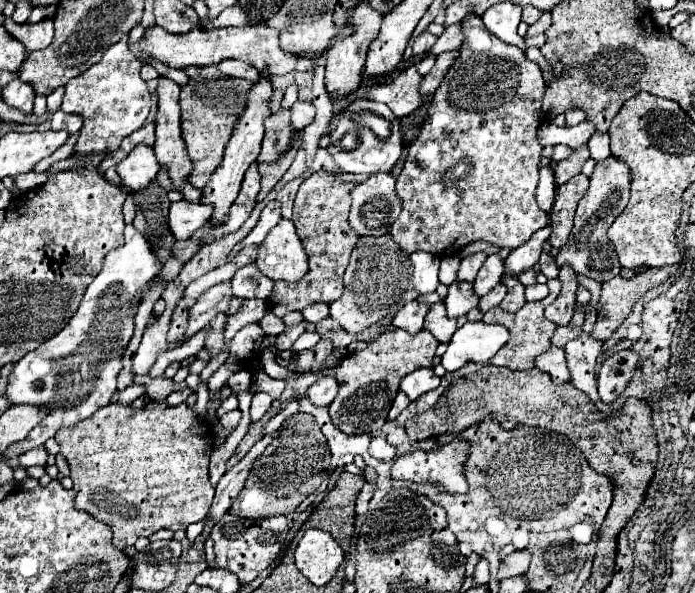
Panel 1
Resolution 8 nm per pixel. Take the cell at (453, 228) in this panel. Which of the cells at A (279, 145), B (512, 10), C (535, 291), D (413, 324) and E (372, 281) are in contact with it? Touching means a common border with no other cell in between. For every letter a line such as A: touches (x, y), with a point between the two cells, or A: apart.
A: apart
B: touches (497, 35)
C: apart
D: apart
E: touches (397, 244)

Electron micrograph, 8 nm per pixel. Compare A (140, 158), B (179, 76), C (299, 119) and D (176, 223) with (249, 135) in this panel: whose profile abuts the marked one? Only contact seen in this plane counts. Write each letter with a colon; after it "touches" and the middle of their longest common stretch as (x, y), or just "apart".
A: apart
B: apart
C: apart
D: touches (212, 207)

